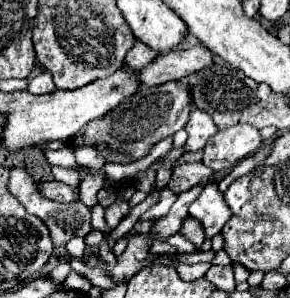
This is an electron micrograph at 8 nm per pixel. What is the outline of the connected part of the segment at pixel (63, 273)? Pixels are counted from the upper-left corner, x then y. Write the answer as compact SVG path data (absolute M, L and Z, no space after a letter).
M62 262L62 264L58 264L52 272L48 272L48 276L52 276L54 278L54 282L64 282L66 280L66 276L72 272L72 266L70 266L70 262Z

